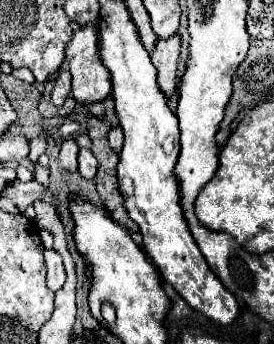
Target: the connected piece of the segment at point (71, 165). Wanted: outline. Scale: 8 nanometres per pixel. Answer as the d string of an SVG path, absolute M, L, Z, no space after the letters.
M68 137L60 147L60 157L58 157L60 165L70 173L78 171L78 151L80 151L80 147L72 137Z

